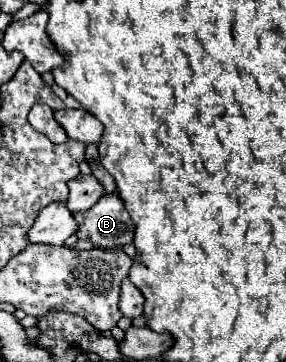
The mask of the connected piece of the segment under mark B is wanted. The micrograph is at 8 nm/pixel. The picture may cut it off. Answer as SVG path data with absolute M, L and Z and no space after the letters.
M117 192L103 196L95 206L77 212L77 236L91 240L99 248L121 248L133 242L133 220Z

